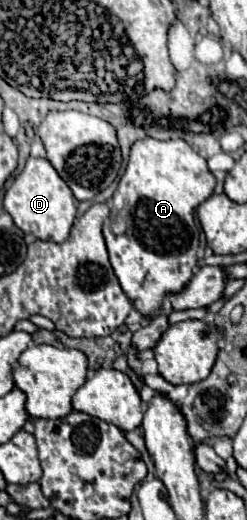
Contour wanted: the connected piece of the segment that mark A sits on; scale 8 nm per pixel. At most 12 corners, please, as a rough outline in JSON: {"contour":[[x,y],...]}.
{"contour":[[140,139],[102,231],[142,315],[202,257],[216,179],[184,139]]}

